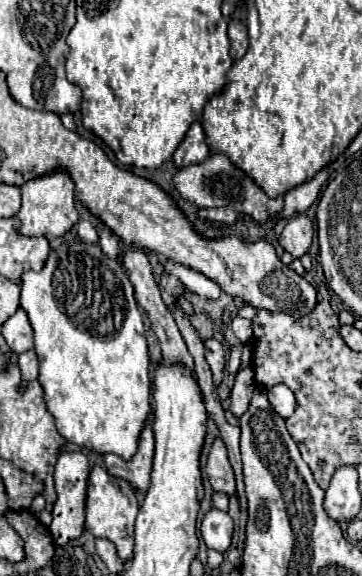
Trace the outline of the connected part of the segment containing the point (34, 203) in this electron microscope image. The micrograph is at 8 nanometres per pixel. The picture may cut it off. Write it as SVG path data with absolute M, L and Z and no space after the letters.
M56 171L38 179L32 179L20 187L22 191L22 209L18 211L20 233L26 237L44 235L48 239L60 237L78 223L78 211L74 201L74 183L64 171Z

